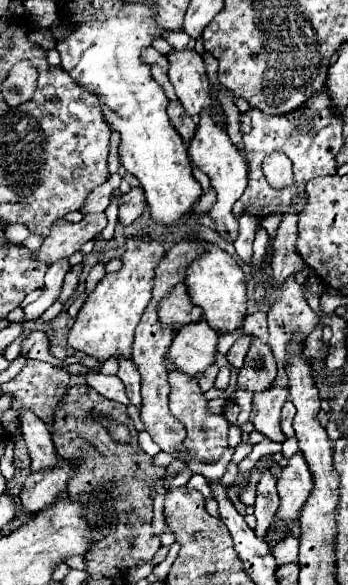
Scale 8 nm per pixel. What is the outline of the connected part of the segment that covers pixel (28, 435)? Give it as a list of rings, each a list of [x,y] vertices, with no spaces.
[[[30,410],[22,414],[22,438],[32,458],[32,472],[44,470],[58,462],[48,426]]]

